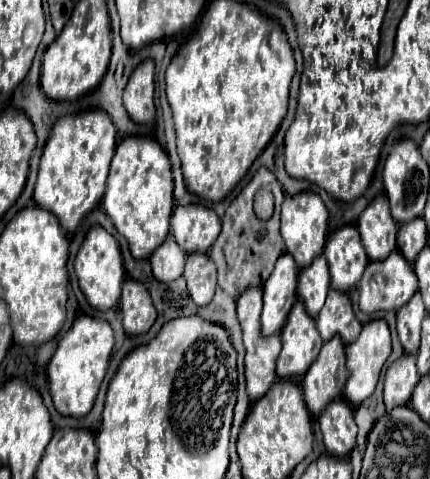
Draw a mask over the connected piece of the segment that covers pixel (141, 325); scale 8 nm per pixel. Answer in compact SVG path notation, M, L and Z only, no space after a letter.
M131 278L123 282L119 308L123 312L123 328L129 336L147 334L157 316L147 288Z

